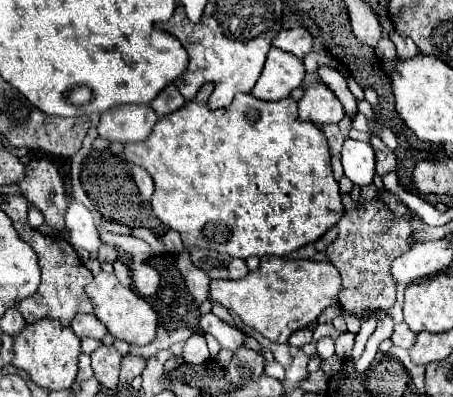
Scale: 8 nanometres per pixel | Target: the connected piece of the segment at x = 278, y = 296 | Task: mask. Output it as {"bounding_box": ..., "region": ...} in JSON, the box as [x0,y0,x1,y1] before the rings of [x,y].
{"bounding_box":[211,255,339,343],"region":[[[265,255],[257,271],[237,281],[211,281],[211,299],[235,311],[241,321],[273,343],[287,343],[289,335],[305,329],[329,305],[337,305],[339,271],[331,263]]]}

